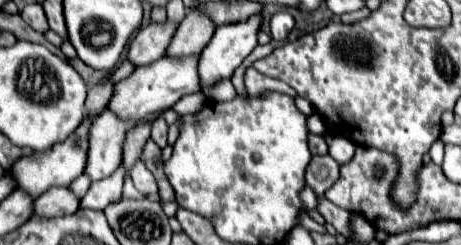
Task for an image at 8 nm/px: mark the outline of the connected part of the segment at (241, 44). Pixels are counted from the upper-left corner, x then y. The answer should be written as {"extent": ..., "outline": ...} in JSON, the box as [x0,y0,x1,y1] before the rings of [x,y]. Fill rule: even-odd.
{"extent":[198,16,260,88],"outline":[[[250,16],[246,22],[240,24],[228,24],[228,26],[220,26],[212,40],[208,42],[208,46],[204,46],[204,50],[198,56],[198,76],[200,76],[200,86],[202,88],[212,88],[214,84],[218,84],[220,80],[230,80],[234,70],[244,62],[244,58],[254,50],[254,46],[258,44],[256,40],[256,32],[260,28],[260,16]]]}

